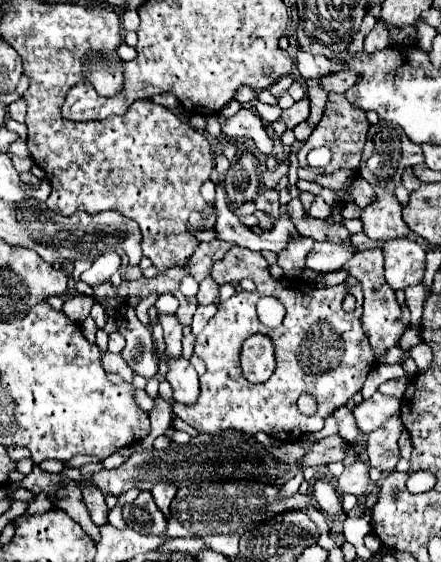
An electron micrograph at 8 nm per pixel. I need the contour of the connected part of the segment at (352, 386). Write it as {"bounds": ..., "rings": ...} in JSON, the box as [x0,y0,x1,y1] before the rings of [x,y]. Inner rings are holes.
{"bounds":[172,247,376,443],"rings":[[[232,247],[228,255],[212,267],[212,279],[216,283],[240,281],[244,277],[252,279],[258,289],[254,293],[240,291],[220,303],[216,315],[196,339],[194,353],[206,363],[206,373],[200,377],[198,401],[192,405],[172,403],[172,411],[198,433],[216,435],[236,429],[254,435],[264,431],[272,439],[292,443],[306,433],[320,431],[324,427],[324,419],[362,389],[370,369],[376,363],[368,335],[364,335],[360,323],[362,289],[360,285],[346,287],[344,283],[314,289],[304,279],[272,279],[266,259],[246,247]],[[348,293],[356,297],[354,313],[346,313],[342,309],[342,301]],[[260,297],[276,297],[286,307],[284,323],[278,329],[266,329],[258,321],[256,301]],[[256,333],[270,337],[276,353],[276,371],[262,385],[246,381],[240,369],[242,343],[246,337]],[[300,393],[310,393],[316,399],[318,409],[314,415],[300,415],[296,407]]]}

